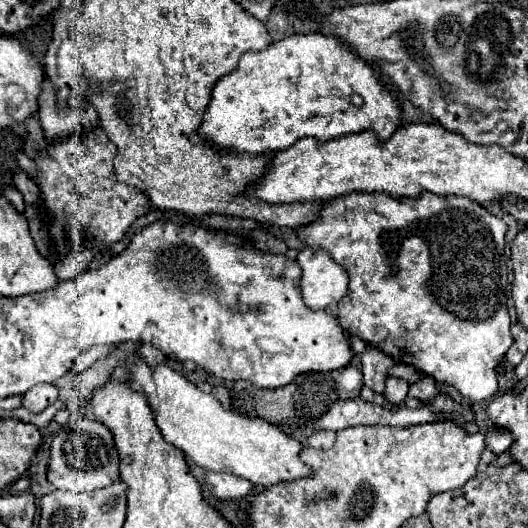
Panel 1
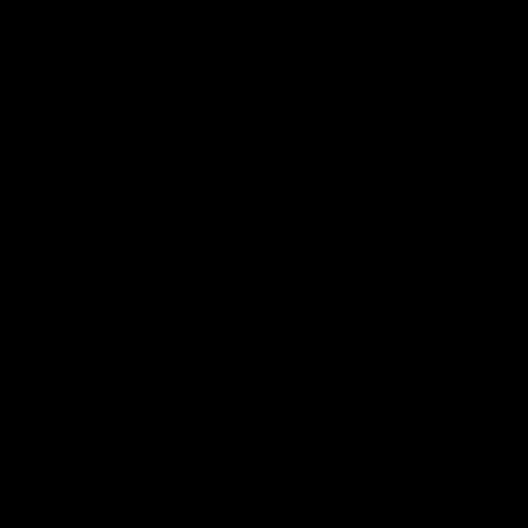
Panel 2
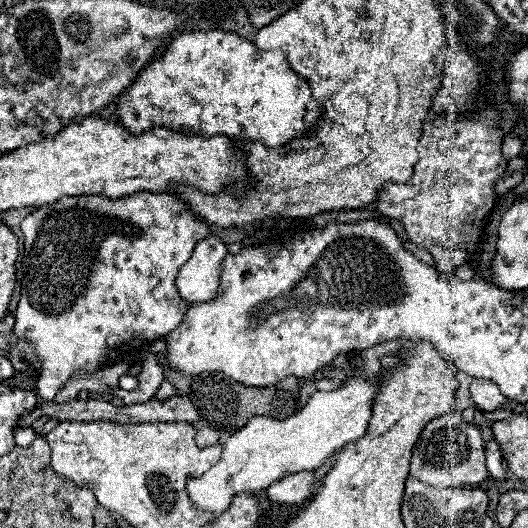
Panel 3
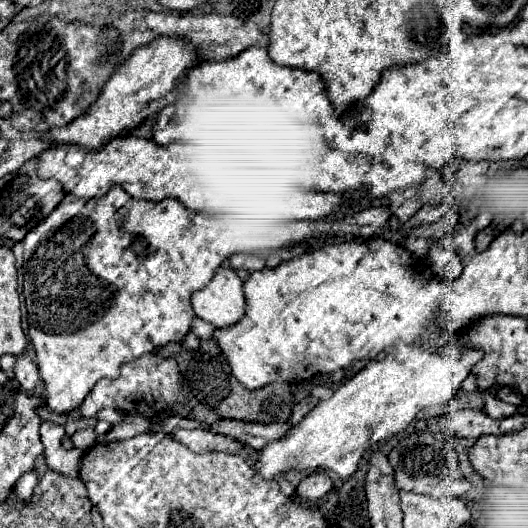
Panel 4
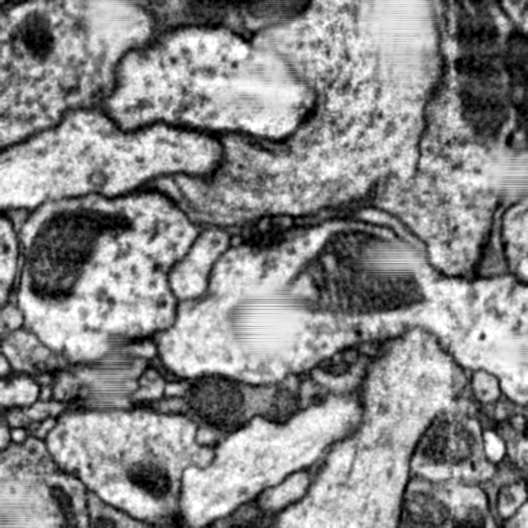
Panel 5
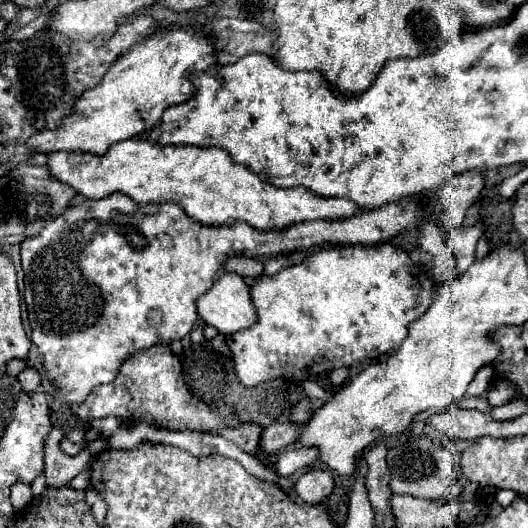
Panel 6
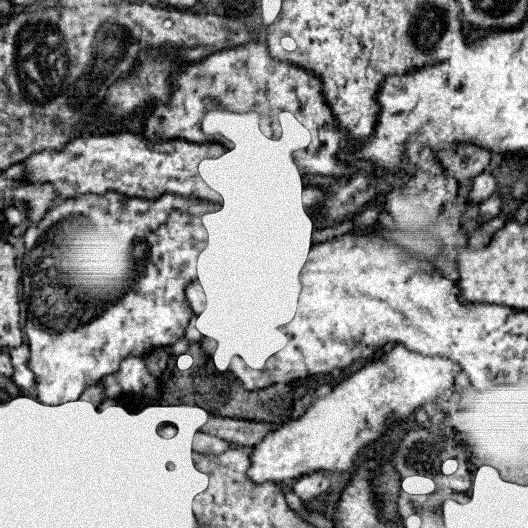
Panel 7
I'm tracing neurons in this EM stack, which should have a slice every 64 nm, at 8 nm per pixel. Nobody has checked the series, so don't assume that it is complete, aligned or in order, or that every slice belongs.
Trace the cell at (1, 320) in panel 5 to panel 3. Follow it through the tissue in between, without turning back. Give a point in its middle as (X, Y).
(3, 333)

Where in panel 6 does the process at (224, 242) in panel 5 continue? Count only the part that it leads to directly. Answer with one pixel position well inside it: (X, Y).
(228, 306)

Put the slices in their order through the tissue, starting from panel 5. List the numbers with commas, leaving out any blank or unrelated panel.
5, 3, 1, 7, 4, 6

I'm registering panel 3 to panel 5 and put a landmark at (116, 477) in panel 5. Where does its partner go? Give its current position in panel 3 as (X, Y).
(116, 477)

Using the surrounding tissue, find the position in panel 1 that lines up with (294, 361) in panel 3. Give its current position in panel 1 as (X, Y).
(233, 361)

